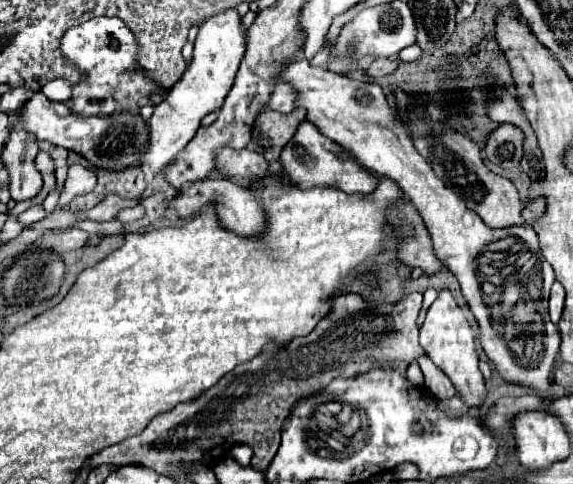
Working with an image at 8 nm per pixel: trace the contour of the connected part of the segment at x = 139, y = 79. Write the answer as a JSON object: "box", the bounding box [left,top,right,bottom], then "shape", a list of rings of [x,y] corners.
{"box":[60,17,164,117],"shape":[[[94,17],[70,27],[60,41],[60,51],[66,63],[82,73],[82,79],[72,85],[72,97],[64,101],[72,115],[106,117],[114,113],[138,113],[142,99],[164,93],[164,87],[138,65],[138,41],[118,17]]]}

